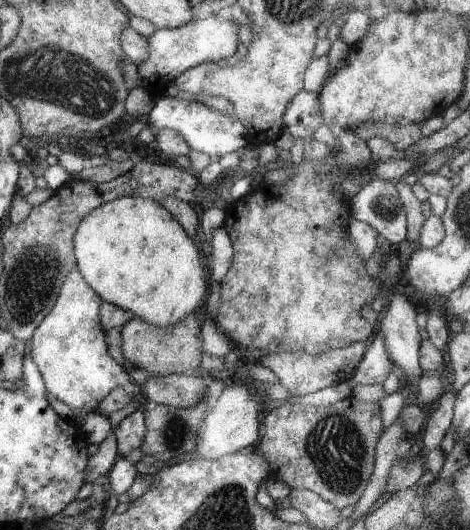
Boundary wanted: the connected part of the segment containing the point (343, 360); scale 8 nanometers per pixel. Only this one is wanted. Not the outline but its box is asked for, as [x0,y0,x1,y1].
[258,342,367,396]

